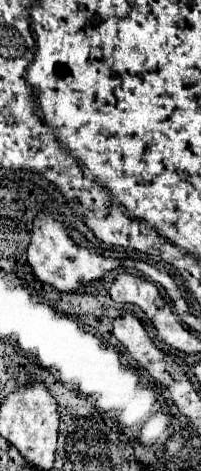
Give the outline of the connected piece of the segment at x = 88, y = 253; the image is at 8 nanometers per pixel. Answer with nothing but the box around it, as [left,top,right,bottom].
[27,207,137,293]

